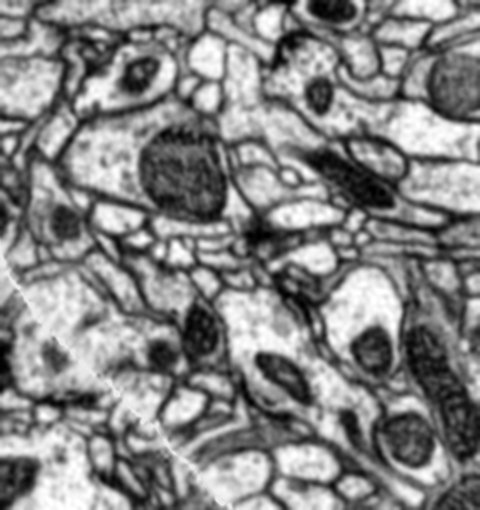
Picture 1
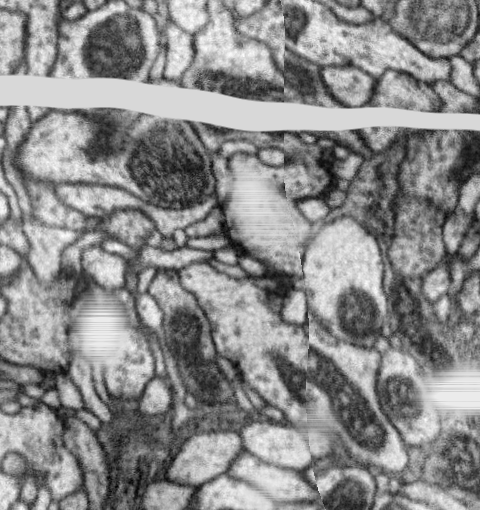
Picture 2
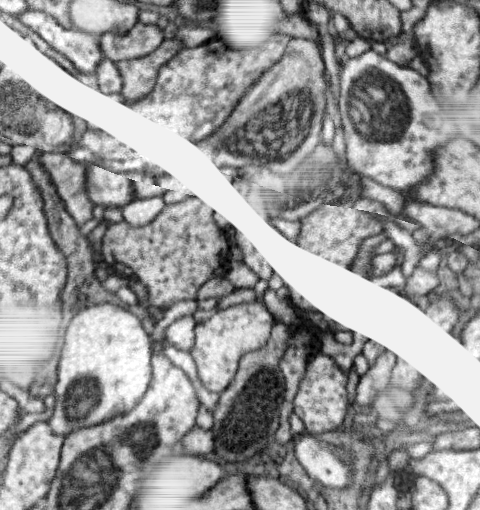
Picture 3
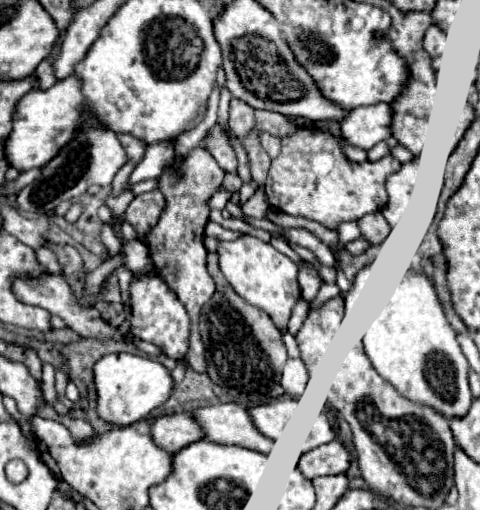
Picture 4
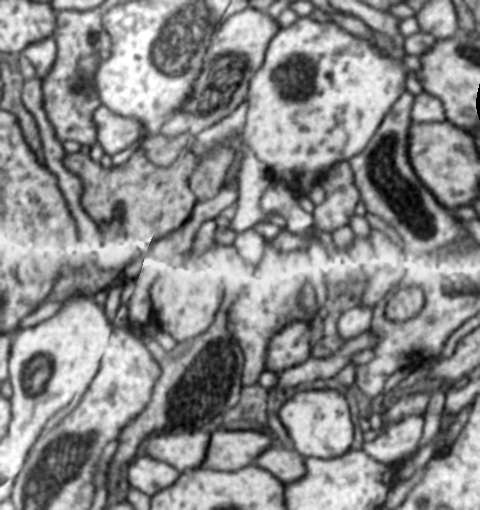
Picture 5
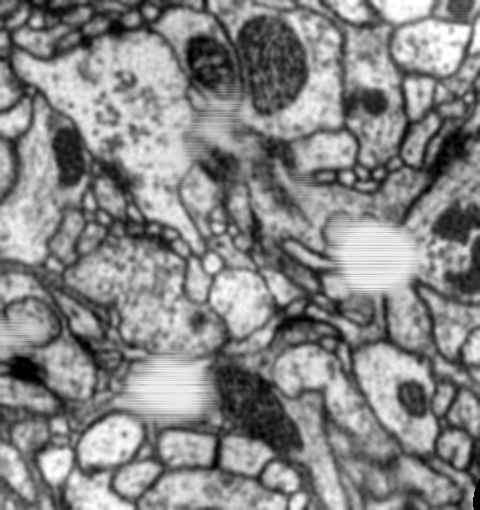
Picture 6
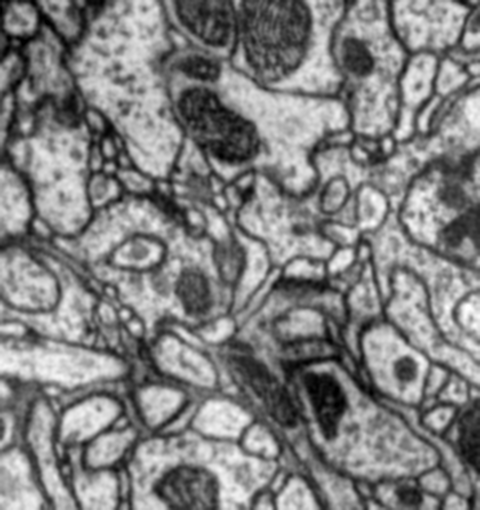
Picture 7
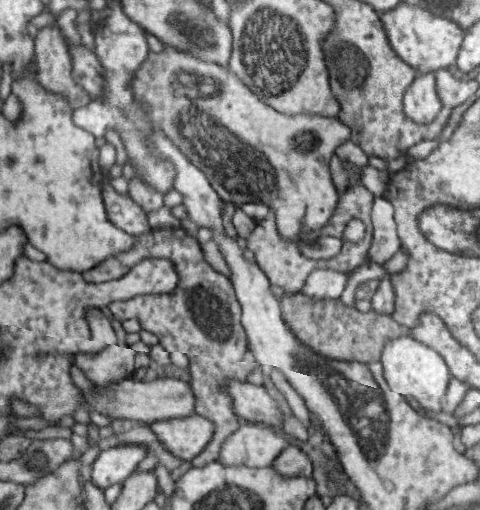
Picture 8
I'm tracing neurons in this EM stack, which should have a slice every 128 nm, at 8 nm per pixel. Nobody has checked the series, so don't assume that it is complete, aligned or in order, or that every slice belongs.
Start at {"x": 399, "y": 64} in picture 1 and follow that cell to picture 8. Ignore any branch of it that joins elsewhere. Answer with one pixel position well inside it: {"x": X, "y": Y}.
{"x": 421, "y": 104}

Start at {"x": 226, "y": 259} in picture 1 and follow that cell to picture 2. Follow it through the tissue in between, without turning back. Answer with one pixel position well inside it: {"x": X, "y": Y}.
{"x": 227, "y": 254}

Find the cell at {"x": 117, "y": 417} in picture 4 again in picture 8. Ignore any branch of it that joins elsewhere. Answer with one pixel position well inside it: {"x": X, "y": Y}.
{"x": 112, "y": 466}

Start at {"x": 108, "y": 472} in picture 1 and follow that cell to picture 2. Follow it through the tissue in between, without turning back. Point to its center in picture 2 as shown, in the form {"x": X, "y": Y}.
{"x": 77, "y": 437}

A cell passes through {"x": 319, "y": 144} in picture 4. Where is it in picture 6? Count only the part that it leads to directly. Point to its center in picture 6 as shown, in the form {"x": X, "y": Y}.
{"x": 311, "y": 205}

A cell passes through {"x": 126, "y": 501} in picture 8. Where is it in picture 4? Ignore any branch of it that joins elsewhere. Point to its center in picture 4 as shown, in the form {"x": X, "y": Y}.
{"x": 174, "y": 432}

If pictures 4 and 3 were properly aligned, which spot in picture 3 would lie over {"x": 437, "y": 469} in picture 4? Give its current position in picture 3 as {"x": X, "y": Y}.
{"x": 65, "y": 508}

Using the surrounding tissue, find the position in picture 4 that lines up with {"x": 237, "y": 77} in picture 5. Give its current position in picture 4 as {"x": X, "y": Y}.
{"x": 231, "y": 50}

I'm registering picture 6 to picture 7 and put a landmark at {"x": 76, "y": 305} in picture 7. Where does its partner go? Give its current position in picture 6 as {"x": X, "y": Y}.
{"x": 81, "y": 345}

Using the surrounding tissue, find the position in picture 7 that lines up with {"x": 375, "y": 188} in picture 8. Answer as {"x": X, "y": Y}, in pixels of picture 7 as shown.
{"x": 366, "y": 173}

